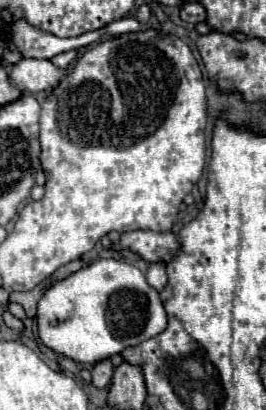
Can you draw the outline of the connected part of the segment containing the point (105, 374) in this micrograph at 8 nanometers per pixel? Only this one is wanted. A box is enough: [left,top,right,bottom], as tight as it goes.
[92,360,114,388]

